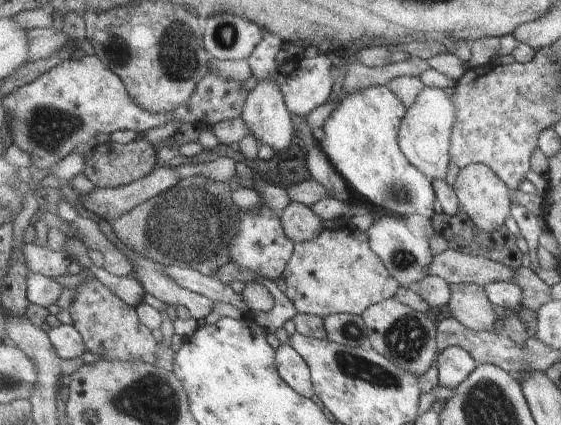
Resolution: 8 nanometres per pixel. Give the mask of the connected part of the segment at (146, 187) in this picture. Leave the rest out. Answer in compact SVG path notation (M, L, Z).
M163 166L130 185L119 188L95 187L92 193L87 196L79 195L77 200L88 210L112 223L124 214L130 213L135 207L164 193L180 180L172 167Z

